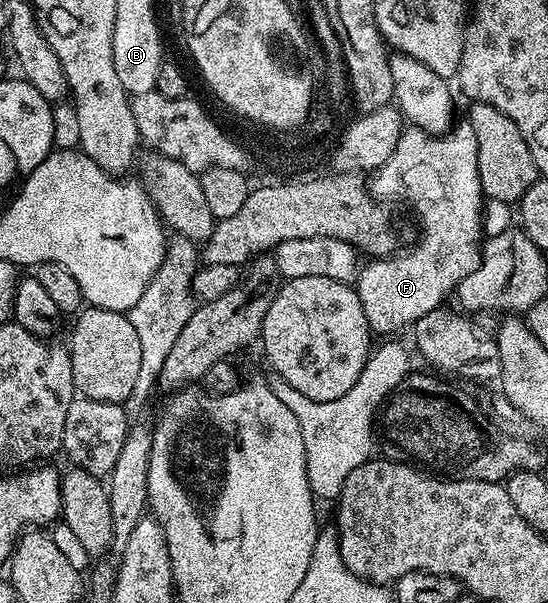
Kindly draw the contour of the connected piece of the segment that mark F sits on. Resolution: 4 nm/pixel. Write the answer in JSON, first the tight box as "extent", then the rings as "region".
{"extent":[353,119,485,334],"region":[[[470,119],[461,120],[450,132],[444,132],[441,136],[430,136],[425,130],[414,126],[408,127],[400,134],[393,154],[389,154],[386,162],[370,173],[369,191],[372,197],[383,202],[392,202],[391,200],[395,199],[408,200],[412,210],[419,215],[419,224],[423,227],[416,248],[408,247],[393,256],[368,259],[368,264],[364,263],[358,269],[358,277],[353,287],[361,298],[361,306],[365,310],[365,318],[372,333],[399,334],[395,332],[401,331],[402,328],[410,329],[415,321],[440,307],[444,303],[443,299],[446,296],[450,297],[459,283],[469,274],[473,274],[473,270],[477,270],[477,249],[484,235],[485,197],[477,170],[477,134],[473,134]]]}

